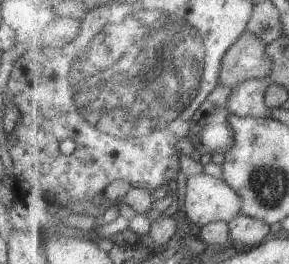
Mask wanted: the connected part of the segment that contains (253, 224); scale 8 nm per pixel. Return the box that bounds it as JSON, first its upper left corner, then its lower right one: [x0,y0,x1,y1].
[230,214,272,248]

